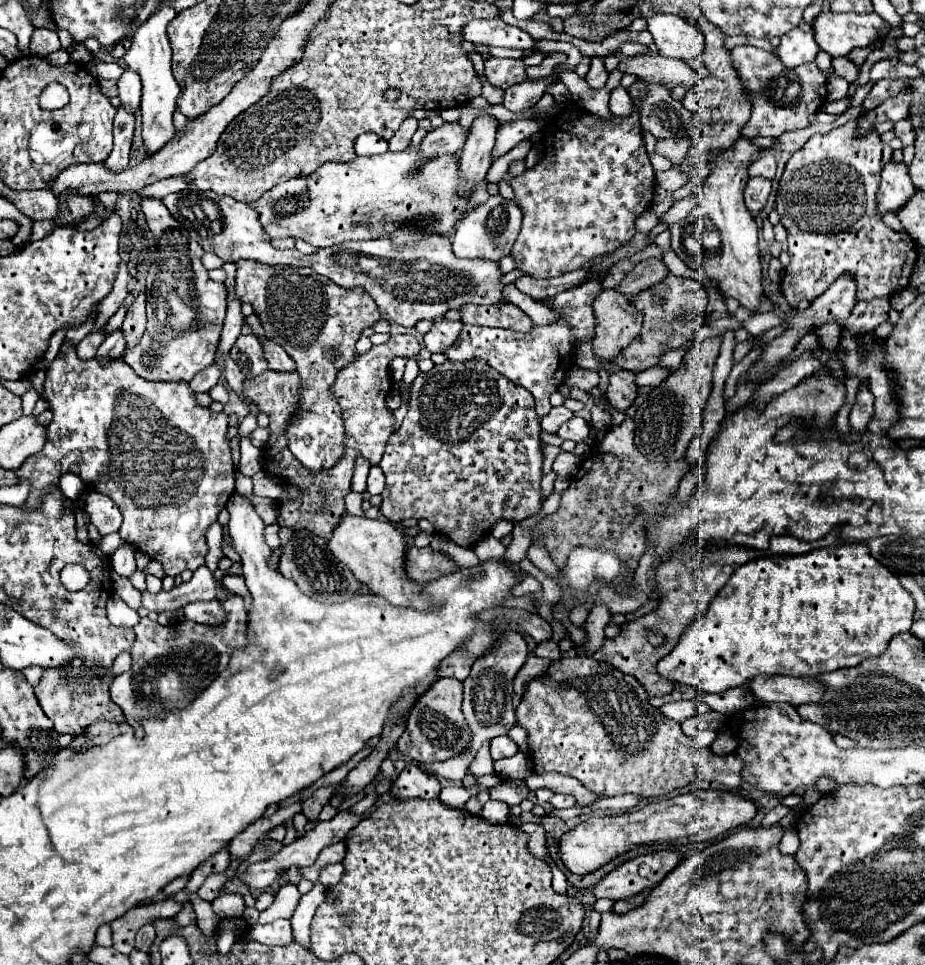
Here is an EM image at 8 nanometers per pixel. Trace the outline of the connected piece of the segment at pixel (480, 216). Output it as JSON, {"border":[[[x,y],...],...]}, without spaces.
{"border":[[[492,196],[492,198],[488,198],[488,202],[484,202],[484,206],[476,206],[476,210],[472,210],[462,222],[458,222],[456,234],[452,238],[454,254],[460,258],[500,260],[510,254],[510,250],[518,238],[520,224],[522,224],[520,208],[502,196]]]}

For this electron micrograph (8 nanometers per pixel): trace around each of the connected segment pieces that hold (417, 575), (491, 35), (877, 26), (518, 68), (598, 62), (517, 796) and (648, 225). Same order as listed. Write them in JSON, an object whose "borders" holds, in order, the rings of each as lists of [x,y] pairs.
{"borders":[[[[408,548],[408,556],[406,556],[406,572],[414,582],[426,584],[426,582],[434,582],[440,576],[452,574],[460,570],[454,560],[450,560],[446,554],[442,552],[434,552],[432,548]]],[[[500,18],[492,20],[472,20],[464,28],[464,40],[474,44],[502,46],[502,48],[520,48],[520,50],[536,50],[534,38],[516,26],[506,24]]],[[[822,12],[814,20],[814,38],[832,58],[850,54],[854,48],[866,48],[888,36],[890,24],[876,12],[870,14],[834,14]]],[[[490,58],[486,64],[486,78],[492,86],[506,90],[508,86],[520,84],[526,78],[526,66],[522,60],[504,60],[504,58]]],[[[592,56],[592,66],[586,74],[586,80],[590,84],[590,88],[602,88],[608,80],[608,72],[604,68],[604,58],[600,56]]],[[[502,780],[502,782],[498,782],[496,786],[490,788],[490,798],[502,800],[508,806],[514,806],[526,799],[529,791],[525,781]]],[[[646,210],[636,220],[636,232],[650,232],[658,222],[660,222],[658,216],[652,210]]]]}

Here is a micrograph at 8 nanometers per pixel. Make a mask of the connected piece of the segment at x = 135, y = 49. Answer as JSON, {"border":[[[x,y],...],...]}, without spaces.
{"border":[[[162,2],[160,10],[136,30],[132,38],[132,46],[122,58],[130,70],[136,70],[136,74],[140,74],[140,80],[142,80],[142,110],[140,112],[142,112],[142,140],[144,140],[146,156],[154,156],[164,144],[172,140],[172,134],[174,134],[172,114],[176,112],[176,98],[180,94],[180,86],[172,76],[170,42],[166,36],[166,26],[174,16],[176,16],[174,8],[168,8],[168,2]]]}

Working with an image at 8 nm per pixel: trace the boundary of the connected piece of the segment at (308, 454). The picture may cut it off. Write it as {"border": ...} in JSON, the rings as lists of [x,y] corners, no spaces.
{"border":[[[238,260],[236,268],[238,300],[254,308],[266,336],[294,358],[302,378],[300,410],[288,426],[288,448],[310,472],[332,468],[340,460],[344,446],[340,407],[330,394],[330,386],[336,374],[354,358],[354,344],[362,330],[374,326],[380,312],[366,290],[344,290],[308,268],[268,266],[252,260]]]}

